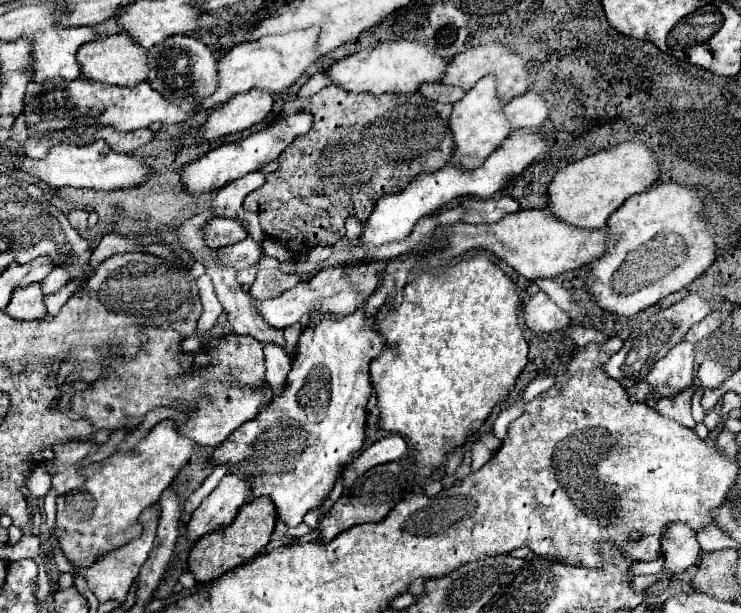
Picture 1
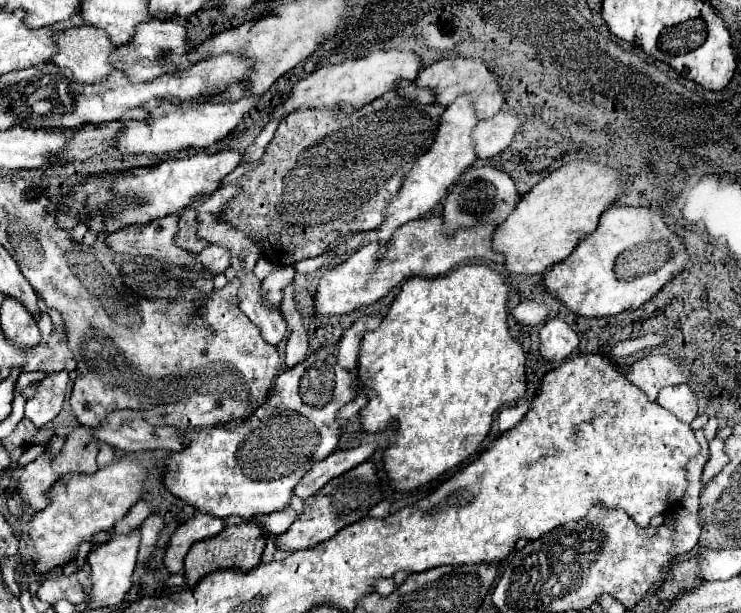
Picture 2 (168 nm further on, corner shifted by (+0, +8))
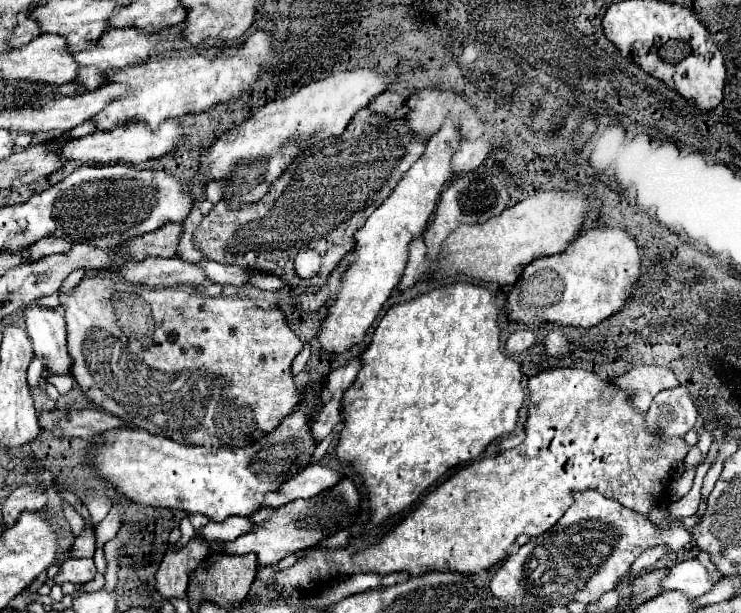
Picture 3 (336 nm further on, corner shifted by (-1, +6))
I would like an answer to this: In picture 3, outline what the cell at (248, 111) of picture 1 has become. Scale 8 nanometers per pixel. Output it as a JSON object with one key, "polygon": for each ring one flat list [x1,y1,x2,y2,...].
{"polygon":[[165,119,159,123,157,129,151,129,145,123,125,123,125,125,119,125,111,131,95,131,93,135,67,141,63,145,63,157,67,157,69,161,81,161,81,163,95,161,95,163,129,163,129,165,143,163,147,159,157,159,161,155,169,155,175,149,173,147,175,139,177,141,185,139,187,127,181,125,181,133,175,137,173,123,175,123,173,119]]}

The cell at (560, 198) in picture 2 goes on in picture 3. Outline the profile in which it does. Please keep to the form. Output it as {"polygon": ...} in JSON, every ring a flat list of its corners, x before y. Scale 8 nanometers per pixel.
{"polygon":[[581,189,539,191,533,197,505,209,499,217,491,217,483,225,462,224,443,243,441,263,431,277,453,275,457,271,501,285,513,285,521,271,535,259,565,251,579,235,585,215,591,211,589,197]]}

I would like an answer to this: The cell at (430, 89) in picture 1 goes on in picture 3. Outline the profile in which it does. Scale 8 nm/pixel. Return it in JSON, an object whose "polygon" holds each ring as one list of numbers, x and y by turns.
{"polygon":[[385,91,381,93,373,103,371,103,371,109,375,113,383,113,383,115,389,115,389,117,403,117,409,113,409,107,407,103,403,101,403,97,399,93,393,93,393,91]]}

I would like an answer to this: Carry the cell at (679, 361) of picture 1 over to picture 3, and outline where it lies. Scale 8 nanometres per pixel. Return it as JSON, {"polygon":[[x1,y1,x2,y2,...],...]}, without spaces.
{"polygon":[[641,365,641,367,633,367,625,375,617,377,615,385,621,389,627,389,633,397,635,409,645,413,649,409,653,397,659,391,677,387,679,381,677,381,675,373,669,369,663,369,657,365]]}

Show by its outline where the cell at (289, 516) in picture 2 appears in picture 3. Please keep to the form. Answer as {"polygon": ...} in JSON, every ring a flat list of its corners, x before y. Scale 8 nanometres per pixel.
{"polygon":[[229,517,229,521,225,523,207,523,205,527,199,529,199,535,207,541,219,541,219,543,227,543,233,541,237,537,241,537,245,531,253,529,253,521,251,519,243,519,243,517]]}

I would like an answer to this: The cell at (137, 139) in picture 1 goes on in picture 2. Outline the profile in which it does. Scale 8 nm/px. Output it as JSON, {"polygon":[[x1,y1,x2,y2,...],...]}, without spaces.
{"polygon":[[112,121,106,125,84,125,80,127,64,145,64,149,54,157,56,161,84,161,94,153,106,151,112,147,112,139,116,137,118,129,122,129,120,121]]}

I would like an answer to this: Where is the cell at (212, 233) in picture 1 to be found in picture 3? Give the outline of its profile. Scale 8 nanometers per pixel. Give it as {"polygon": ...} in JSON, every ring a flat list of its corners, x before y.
{"polygon":[[167,223,157,231,125,241,123,247,127,257,131,257,133,261,143,261,147,257,177,257,181,231,183,223]]}

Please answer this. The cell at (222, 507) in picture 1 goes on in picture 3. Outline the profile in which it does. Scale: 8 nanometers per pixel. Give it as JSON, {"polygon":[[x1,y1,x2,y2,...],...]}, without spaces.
{"polygon":[[201,535,191,537,183,547,169,545,167,553,157,571,157,591,165,597,185,597,189,573,197,569,197,565,211,551,211,543]]}

